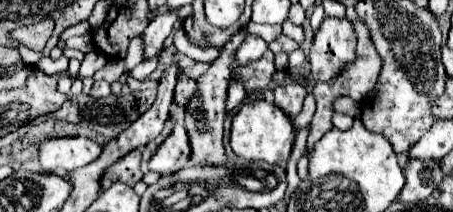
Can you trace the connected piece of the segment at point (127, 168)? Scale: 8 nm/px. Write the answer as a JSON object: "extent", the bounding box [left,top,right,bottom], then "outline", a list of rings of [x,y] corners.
{"extent":[101,149,143,189],"outline":[[[135,149],[103,173],[101,187],[109,189],[111,183],[125,183],[125,185],[133,187],[137,181],[141,181],[141,177],[143,177],[143,173],[141,173],[141,151]]]}

